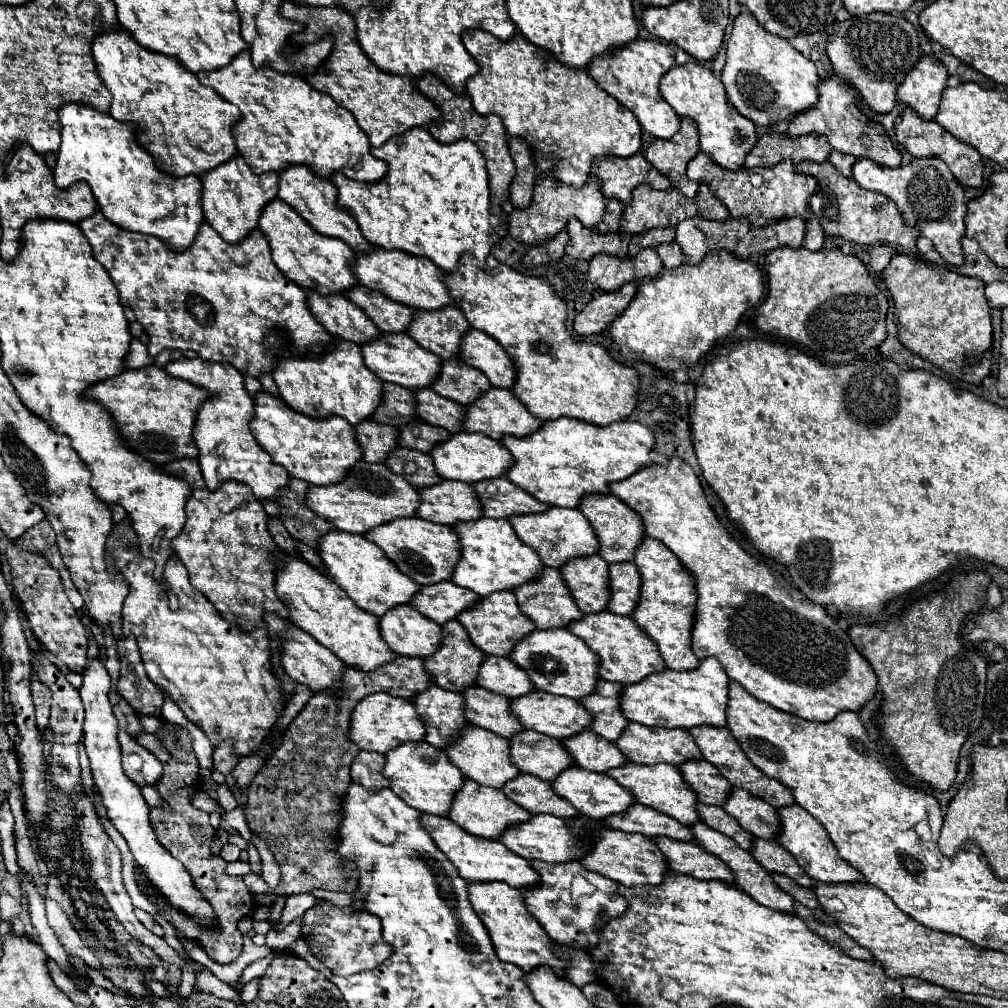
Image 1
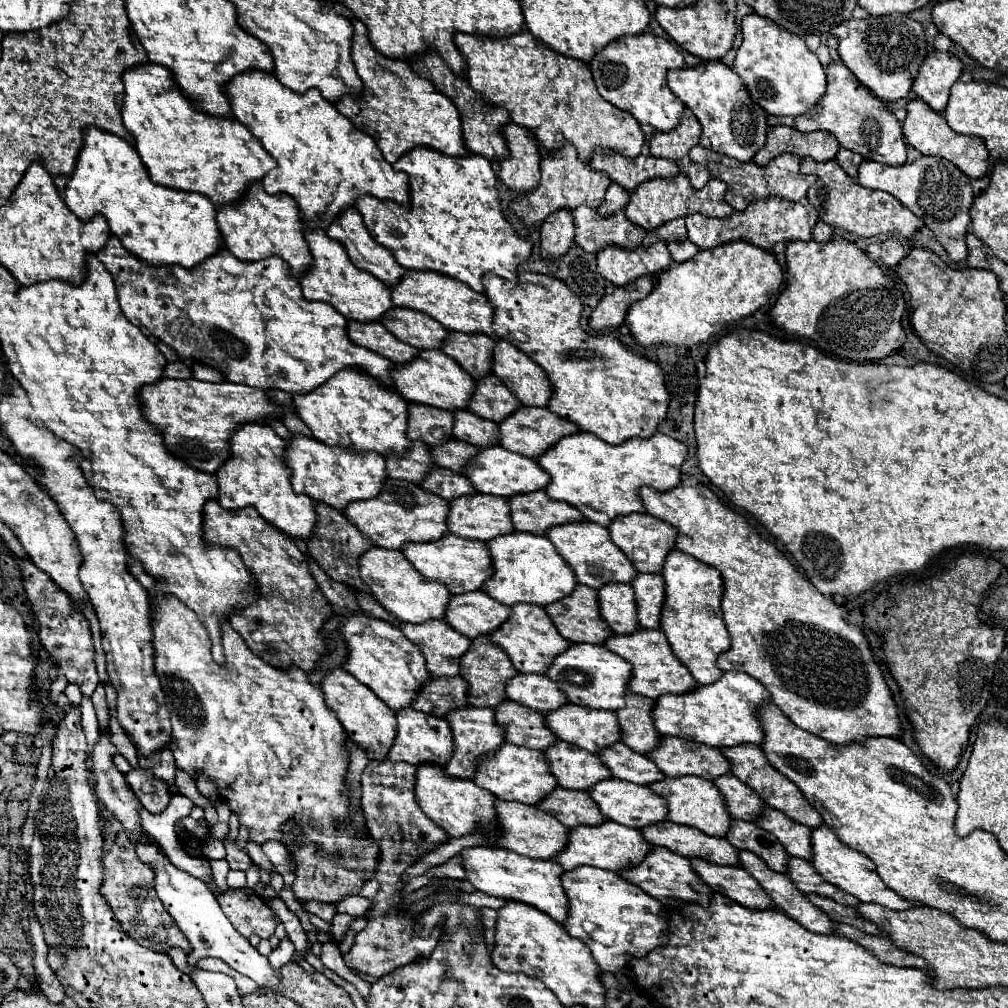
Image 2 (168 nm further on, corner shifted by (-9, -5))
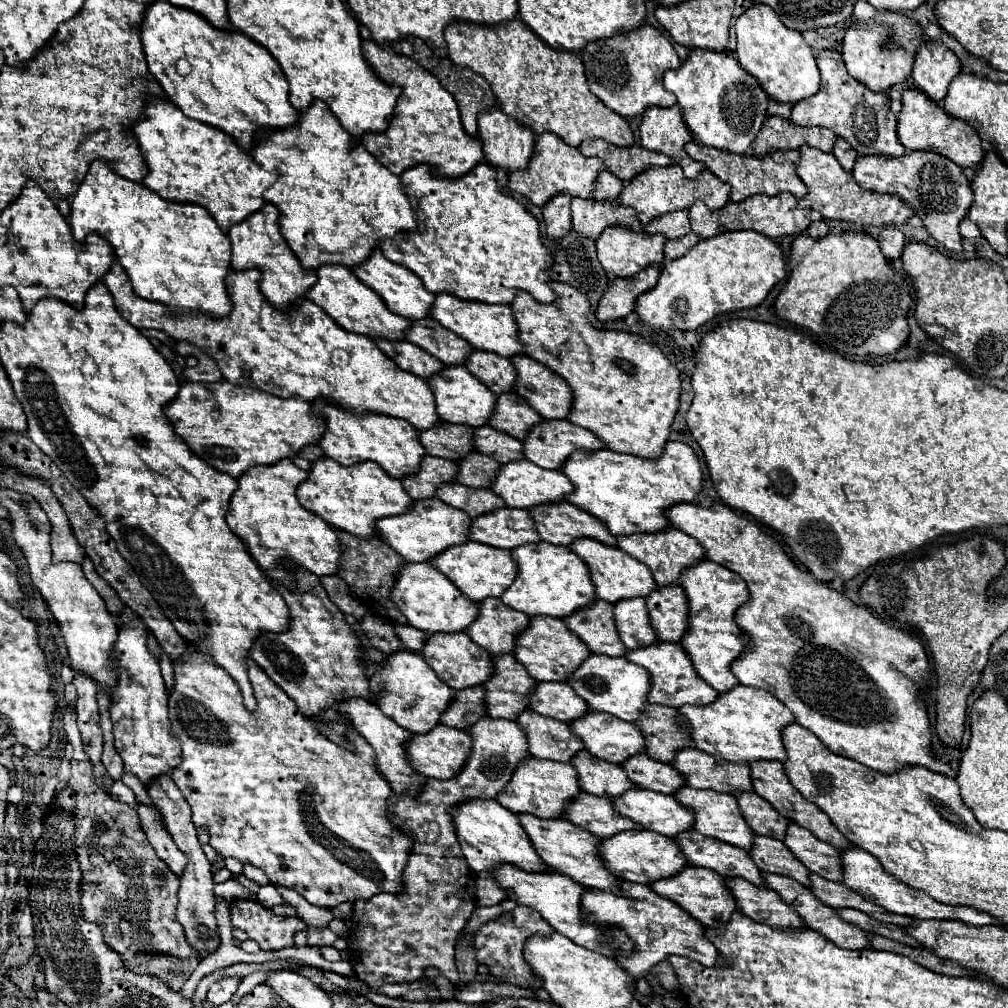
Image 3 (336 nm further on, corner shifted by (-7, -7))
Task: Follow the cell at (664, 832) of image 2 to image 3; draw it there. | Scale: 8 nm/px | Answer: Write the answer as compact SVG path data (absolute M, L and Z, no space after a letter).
M685 830L675 838L681 844L681 852L689 856L689 864L709 868L723 878L741 876L751 884L765 886L761 872L749 858L749 854L737 846L725 844L721 840L705 838L695 830Z

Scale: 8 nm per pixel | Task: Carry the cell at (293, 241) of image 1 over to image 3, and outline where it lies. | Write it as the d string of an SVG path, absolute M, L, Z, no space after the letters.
M341 264L322 265L316 274L317 284L307 292L307 298L323 308L339 326L355 334L365 334L369 338L403 340L403 332L409 326L409 320L389 312L381 296L377 296L377 292L359 282L349 268L341 268Z

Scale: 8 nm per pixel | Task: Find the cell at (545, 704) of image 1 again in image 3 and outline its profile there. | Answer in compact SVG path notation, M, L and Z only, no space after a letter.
M589 710L575 722L569 722L569 728L581 738L585 750L605 762L621 764L629 756L645 750L645 740L637 726L615 716Z

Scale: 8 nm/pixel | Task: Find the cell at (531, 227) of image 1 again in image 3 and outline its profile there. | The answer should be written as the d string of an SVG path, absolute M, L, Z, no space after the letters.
M539 134L535 140L535 150L529 160L529 168L525 172L513 172L509 176L509 188L517 194L523 194L529 198L535 206L545 206L547 200L551 200L557 194L577 194L579 198L591 198L595 190L595 180L599 172L603 172L605 166L601 160L585 158L579 148L573 148L565 144L555 134Z

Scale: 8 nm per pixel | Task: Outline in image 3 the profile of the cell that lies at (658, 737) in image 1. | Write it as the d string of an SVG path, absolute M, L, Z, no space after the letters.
M697 748L677 750L671 764L675 766L675 770L681 772L685 784L691 788L709 788L729 794L753 790L747 764L717 762L713 756Z

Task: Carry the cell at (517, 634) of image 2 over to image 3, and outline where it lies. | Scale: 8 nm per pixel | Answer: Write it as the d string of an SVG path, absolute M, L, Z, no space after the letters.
M535 616L535 618L529 618L529 624L521 630L521 634L515 636L513 654L527 668L527 672L533 680L537 680L537 682L549 682L549 680L565 682L565 678L577 668L577 664L581 664L591 652L577 636L573 636L567 630L567 626L561 618Z

